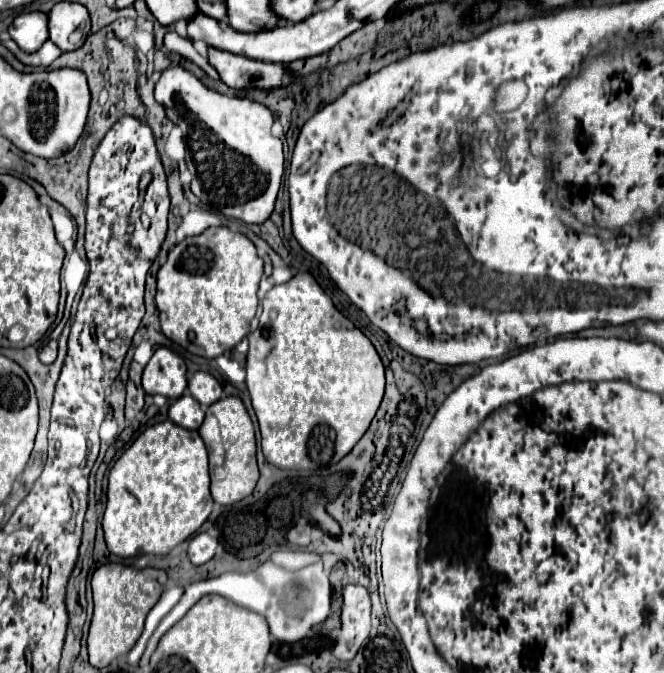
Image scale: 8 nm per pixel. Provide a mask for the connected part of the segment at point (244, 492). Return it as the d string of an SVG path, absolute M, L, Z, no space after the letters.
M224 397L208 407L202 427L198 429L210 455L210 491L216 503L232 505L248 497L258 481L256 439L252 419L238 397Z

